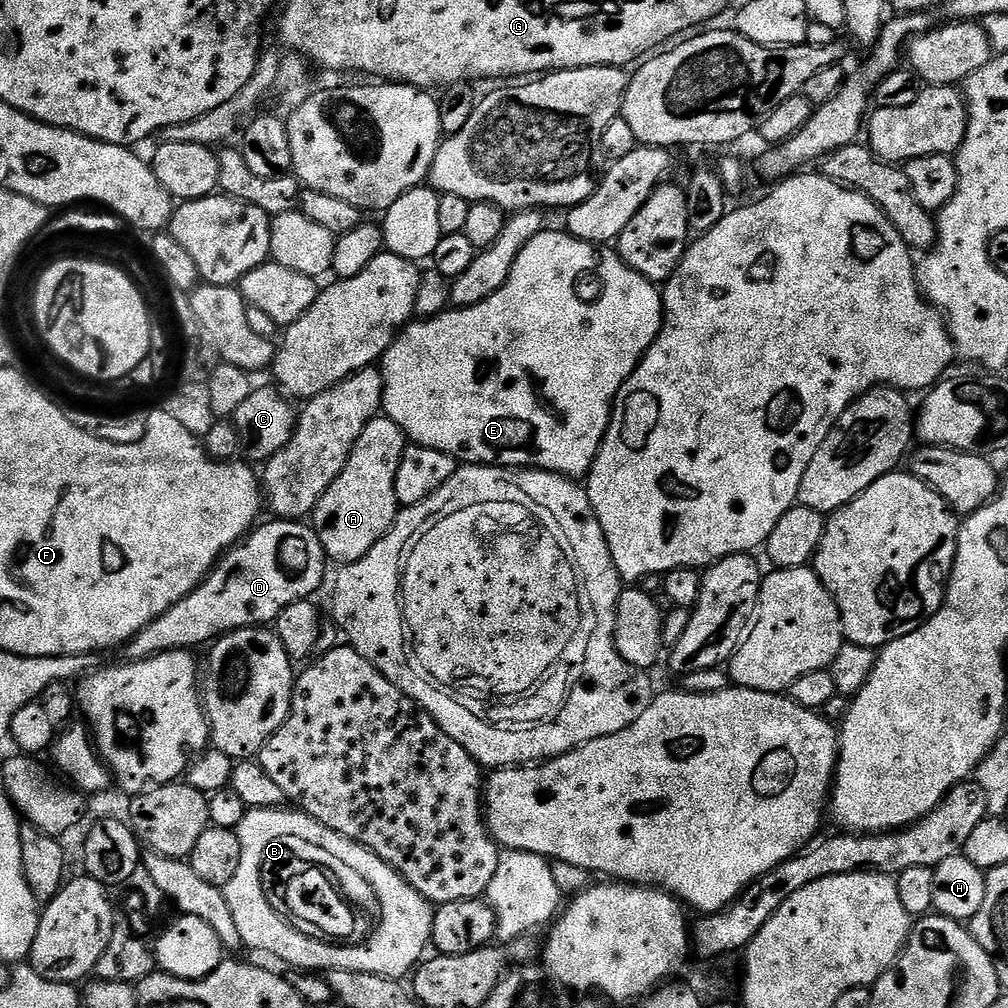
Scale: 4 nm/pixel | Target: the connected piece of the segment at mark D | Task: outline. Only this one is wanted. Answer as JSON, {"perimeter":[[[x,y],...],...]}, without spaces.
{"perimeter":[[[272,518],[269,521],[269,524],[261,523],[253,527],[235,548],[228,549],[220,557],[219,563],[209,572],[208,577],[189,596],[170,606],[166,614],[159,616],[133,640],[129,640],[126,645],[127,659],[148,660],[159,652],[196,650],[199,644],[211,645],[225,632],[271,625],[280,617],[282,610],[286,610],[286,606],[294,606],[294,602],[315,597],[315,592],[324,580],[324,564],[326,565],[324,547],[316,536],[315,527],[308,525],[307,528],[307,523],[298,520]]]}

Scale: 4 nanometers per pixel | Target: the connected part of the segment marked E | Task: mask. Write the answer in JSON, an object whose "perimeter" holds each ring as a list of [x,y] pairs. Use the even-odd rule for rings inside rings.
{"perimeter":[[[545,230],[539,232],[534,238],[530,238],[524,244],[524,249],[518,254],[518,258],[514,262],[514,266],[510,270],[510,274],[506,278],[506,282],[502,286],[502,290],[498,290],[488,300],[483,300],[480,304],[475,304],[469,308],[453,307],[451,310],[440,312],[436,316],[417,319],[415,322],[409,323],[404,331],[396,337],[387,350],[385,350],[382,357],[382,363],[379,365],[380,373],[384,379],[384,406],[382,409],[383,415],[389,416],[396,425],[404,431],[405,437],[412,444],[421,444],[427,448],[434,450],[442,450],[446,454],[450,454],[458,462],[463,462],[465,465],[470,464],[486,464],[493,468],[537,468],[543,472],[557,472],[560,476],[569,478],[584,478],[587,477],[588,472],[592,468],[594,458],[598,454],[598,450],[604,441],[604,435],[608,429],[609,422],[612,421],[612,407],[616,404],[616,396],[622,390],[622,386],[630,378],[630,374],[634,374],[634,370],[642,362],[642,358],[650,350],[650,346],[658,338],[660,327],[664,324],[664,302],[662,299],[662,292],[657,285],[648,280],[642,274],[638,274],[630,265],[625,264],[624,259],[621,258],[619,251],[613,250],[608,246],[600,246],[574,238],[566,230],[560,232],[551,232]]]}

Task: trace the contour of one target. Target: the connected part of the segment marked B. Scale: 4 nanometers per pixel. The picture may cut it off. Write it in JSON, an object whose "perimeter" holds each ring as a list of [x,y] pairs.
{"perimeter":[[[299,810],[245,811],[238,835],[243,852],[238,874],[230,878],[222,891],[245,949],[265,952],[284,964],[300,968],[296,970],[315,970],[320,974],[354,970],[394,981],[404,978],[400,976],[407,977],[425,959],[424,951],[429,951],[432,943],[434,905],[382,858]]]}

